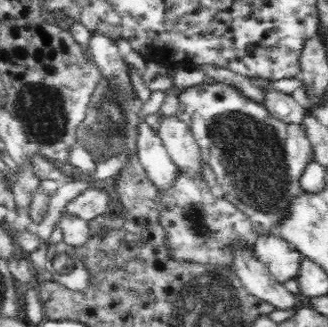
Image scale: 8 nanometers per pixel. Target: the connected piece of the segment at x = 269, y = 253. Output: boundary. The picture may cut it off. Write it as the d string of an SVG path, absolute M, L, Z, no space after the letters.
M261 233L254 244L253 254L282 285L299 275L298 269L304 259L291 243L274 233Z

